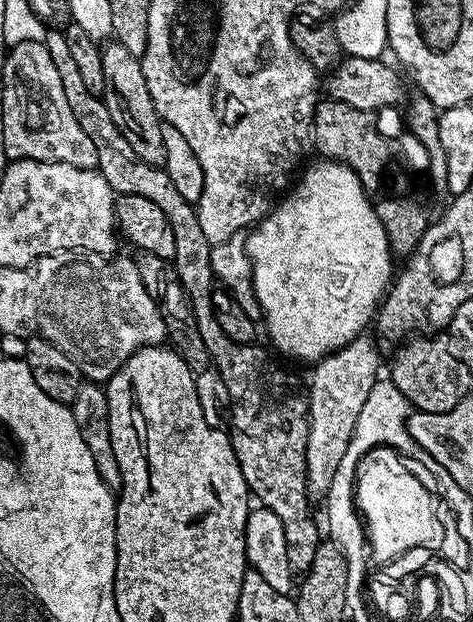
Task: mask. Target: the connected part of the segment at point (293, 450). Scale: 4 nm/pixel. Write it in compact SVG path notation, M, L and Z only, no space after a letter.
M49 31L43 43L50 50L50 58L54 58L58 78L62 78L62 91L66 94L66 102L70 102L70 110L74 110L74 118L78 118L78 126L90 134L90 142L94 142L94 150L98 150L96 168L104 175L106 182L110 182L113 193L138 194L142 198L150 198L150 202L161 207L162 214L166 214L174 230L176 249L171 263L194 306L198 334L202 334L202 342L206 342L214 372L216 368L228 391L228 400L232 403L230 439L242 470L242 478L246 478L249 493L255 499L257 496L260 499L257 501L263 507L278 514L278 522L282 522L282 531L286 534L286 559L290 561L290 570L293 577L303 578L307 576L310 562L314 562L314 554L318 554L318 546L322 543L321 525L320 528L316 525L312 508L308 505L307 395L302 388L300 392L299 382L290 373L280 372L276 376L276 368L268 357L267 347L259 348L256 342L239 344L222 334L222 326L218 326L218 318L214 318L212 313L214 277L210 254L213 244L202 234L195 207L186 202L182 194L178 194L178 189L174 182L170 182L163 167L142 162L142 158L130 150L130 142L126 142L126 138L122 138L122 130L114 126L114 118L110 118L110 110L106 110L103 99L90 94L90 90L86 90L86 85L82 83L76 63L70 58L63 31Z

